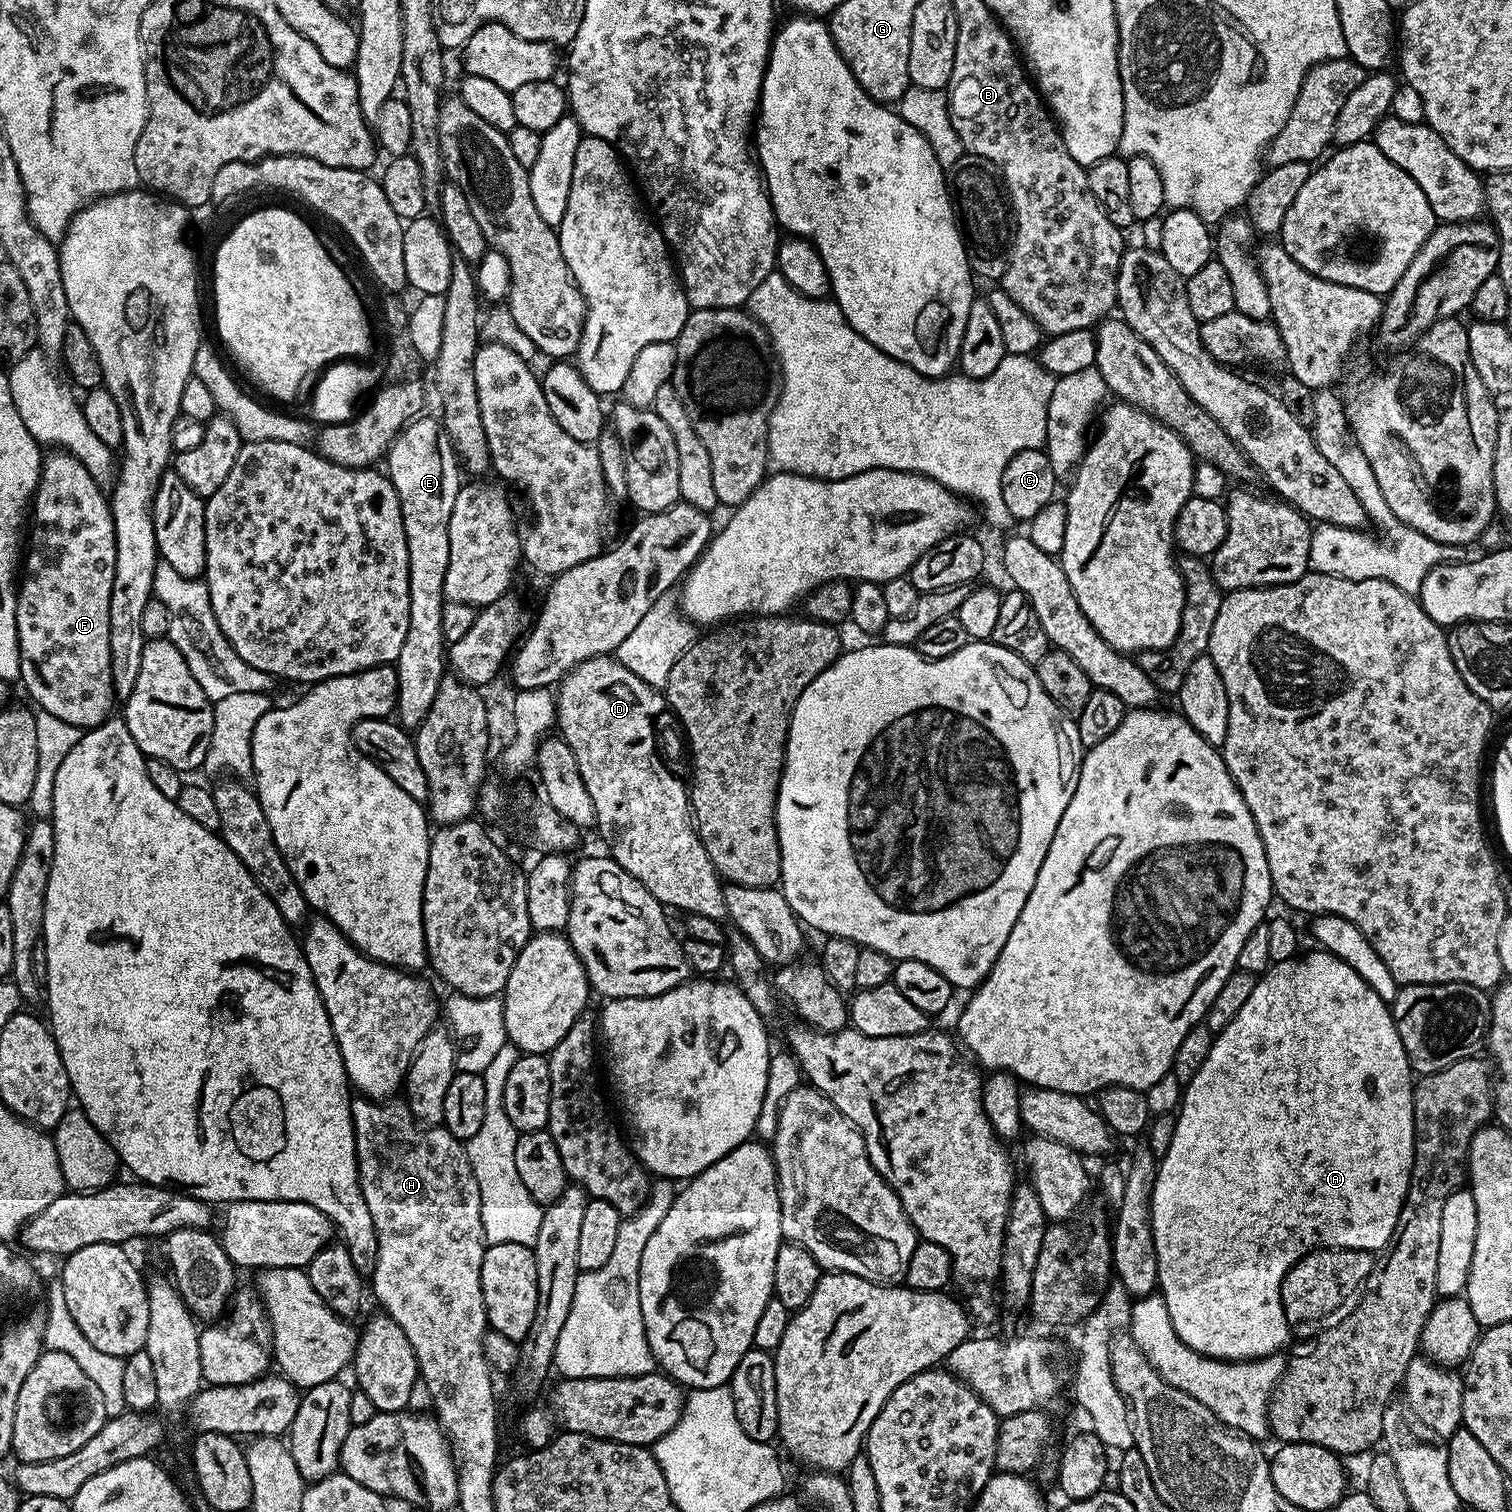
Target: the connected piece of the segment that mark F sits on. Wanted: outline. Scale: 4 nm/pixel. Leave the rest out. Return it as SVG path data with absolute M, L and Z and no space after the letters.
M52 450L43 457L40 465L40 481L36 484L36 495L30 504L30 532L32 528L32 541L26 544L26 568L28 564L28 573L23 573L22 579L18 584L16 593L16 625L18 626L18 646L20 647L20 680L26 691L32 695L31 703L41 712L54 714L54 718L62 718L62 722L70 722L70 726L78 726L81 730L96 728L103 724L105 720L113 715L112 703L118 700L114 686L112 685L112 675L110 674L110 590L114 590L114 562L116 561L116 535L114 534L114 522L112 521L112 506L106 492L103 492L101 485L93 479L92 475L76 458L63 450Z

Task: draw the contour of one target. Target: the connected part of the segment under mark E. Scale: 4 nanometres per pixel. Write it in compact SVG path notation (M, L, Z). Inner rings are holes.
M428 414L406 425L388 448L386 475L391 480L400 499L402 526L406 530L406 550L410 562L410 626L406 629L406 642L402 642L402 654L398 654L396 669L396 702L399 723L405 729L415 730L426 718L434 694L446 675L446 641L444 639L444 582L446 566L450 563L450 514L454 511L454 498L462 483L462 469L452 449L450 438L444 433L439 419L431 420Z

